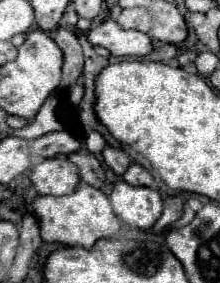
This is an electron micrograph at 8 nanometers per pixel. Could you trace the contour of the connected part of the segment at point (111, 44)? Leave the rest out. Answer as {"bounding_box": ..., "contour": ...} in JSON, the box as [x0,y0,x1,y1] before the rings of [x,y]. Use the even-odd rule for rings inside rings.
{"bounding_box":[87,20,153,56],"contour":[[[105,20],[87,32],[93,46],[107,48],[113,56],[147,56],[153,52],[151,38],[139,30],[123,30],[115,20]]]}

